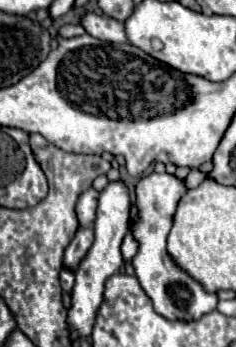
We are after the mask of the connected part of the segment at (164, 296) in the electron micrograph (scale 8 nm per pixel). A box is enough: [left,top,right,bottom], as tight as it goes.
[131,174,217,320]

